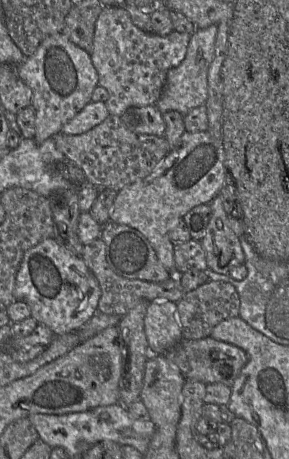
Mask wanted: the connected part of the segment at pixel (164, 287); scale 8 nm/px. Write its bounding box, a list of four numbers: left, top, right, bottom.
[81,238,186,316]

